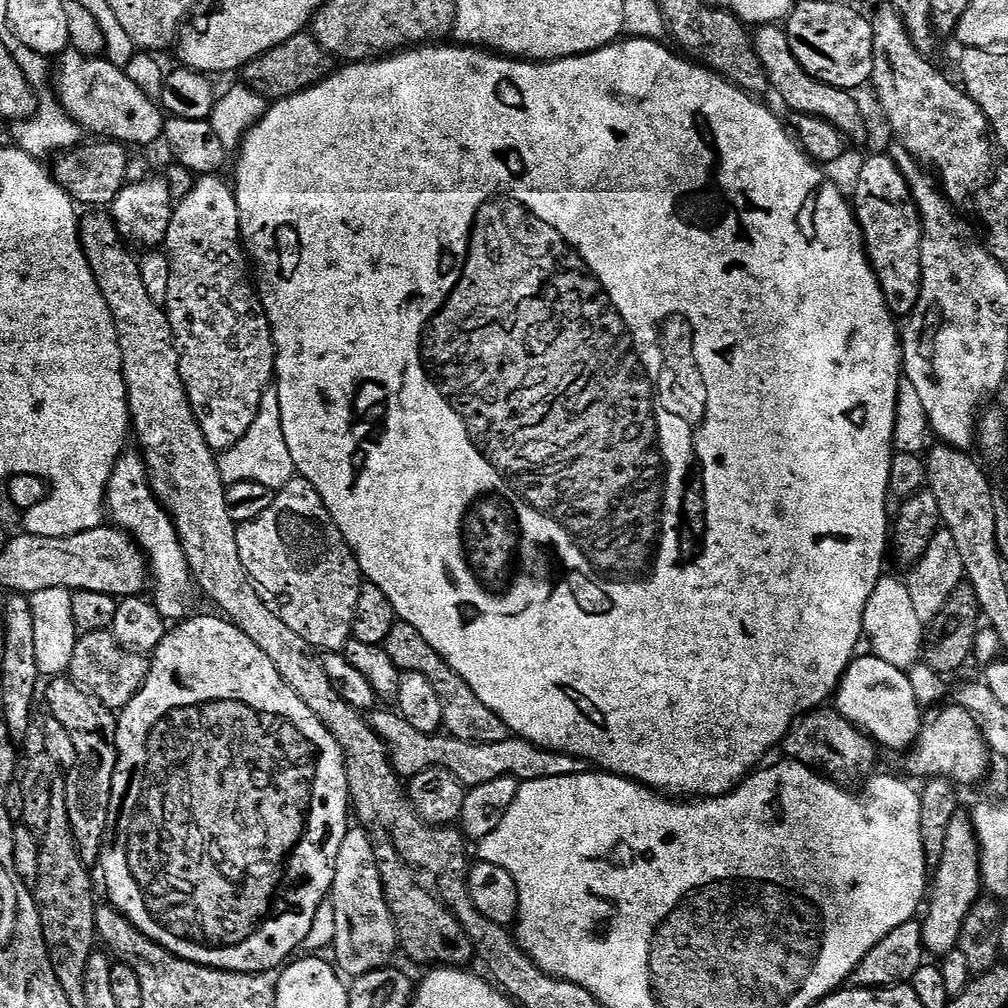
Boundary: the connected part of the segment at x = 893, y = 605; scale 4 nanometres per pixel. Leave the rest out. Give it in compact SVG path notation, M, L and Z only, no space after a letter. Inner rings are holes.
M881 575L874 586L874 594L870 594L870 602L866 602L864 615L864 636L872 643L871 655L882 658L882 662L890 662L890 666L898 666L912 670L916 663L921 663L922 653L926 647L926 626L922 618L914 610L914 602L910 599L910 590L903 579L896 576Z

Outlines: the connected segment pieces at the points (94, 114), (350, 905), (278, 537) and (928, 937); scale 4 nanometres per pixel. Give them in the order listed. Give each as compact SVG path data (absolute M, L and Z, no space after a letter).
M67 50L58 57L60 69L55 69L54 95L69 116L81 129L84 128L108 142L152 144L164 135L166 113L155 99L148 97L127 77L125 69L111 64L99 56L84 56Z
M360 826L349 827L346 838L342 838L342 850L338 850L336 873L330 893L330 903L334 910L334 942L332 948L336 952L334 964L345 977L355 978L362 974L370 974L374 970L385 967L392 955L397 955L396 923L392 920L390 910L386 906L386 898L382 890L382 878L378 874L378 861L374 840L371 840Z
M294 478L276 492L274 502L266 514L257 520L239 525L236 529L238 554L249 580L270 605L273 612L298 638L306 638L311 648L321 653L338 652L352 639L354 606L358 606L358 594L362 583L362 573L352 547L344 541L334 518L326 510L318 490L309 480Z
M958 814L954 822L950 822L946 833L946 846L942 846L942 862L934 869L926 893L926 911L923 913L920 929L924 939L924 951L929 957L943 958L959 949L962 926L966 926L966 918L982 896L980 842L976 838L973 817L964 815Z

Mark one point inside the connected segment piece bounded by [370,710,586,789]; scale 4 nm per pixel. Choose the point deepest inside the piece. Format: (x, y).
(410, 751)

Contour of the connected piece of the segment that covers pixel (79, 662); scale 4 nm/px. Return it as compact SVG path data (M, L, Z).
M101 630L77 639L70 676L81 688L88 689L106 707L123 710L146 682L149 667L149 661L141 653L130 652L120 647L111 631Z

